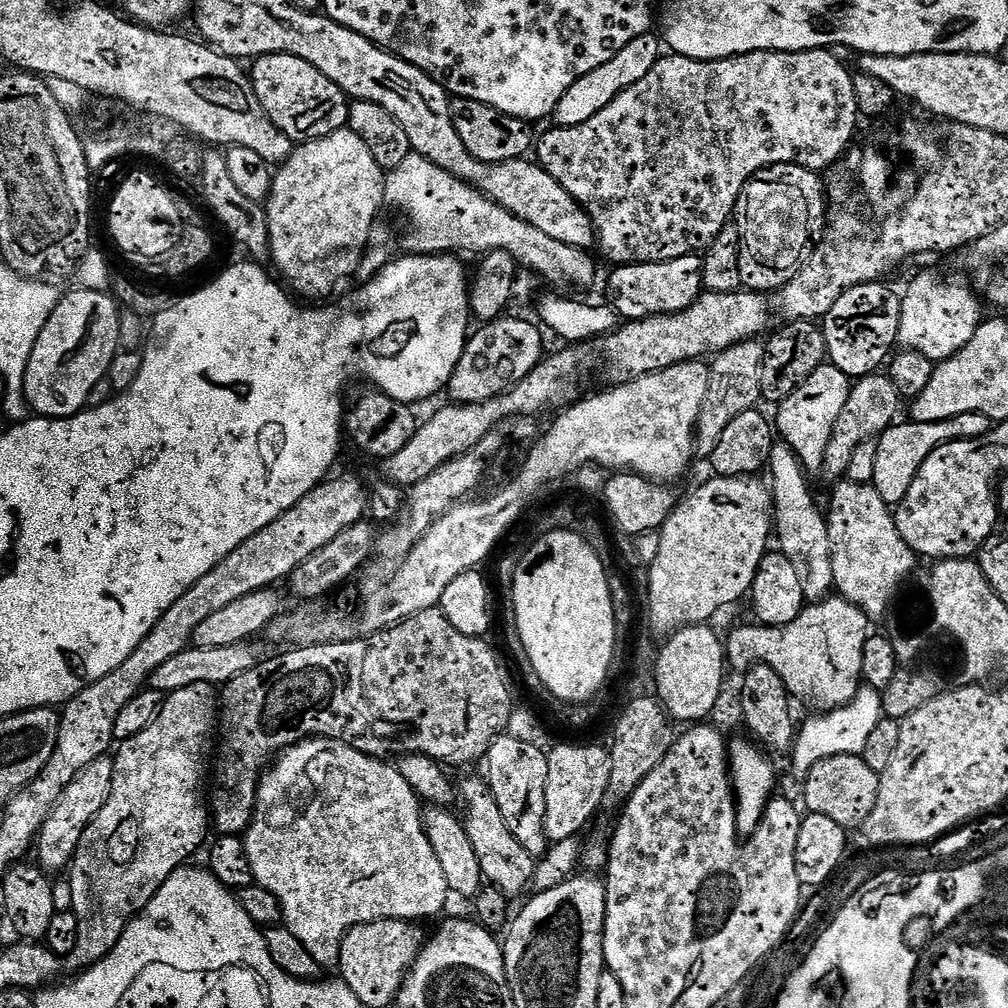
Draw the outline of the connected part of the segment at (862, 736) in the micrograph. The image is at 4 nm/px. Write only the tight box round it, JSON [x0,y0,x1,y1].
[790,686,884,778]

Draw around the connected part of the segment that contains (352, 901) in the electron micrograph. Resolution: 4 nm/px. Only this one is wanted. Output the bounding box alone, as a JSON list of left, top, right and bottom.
[243,738,450,969]

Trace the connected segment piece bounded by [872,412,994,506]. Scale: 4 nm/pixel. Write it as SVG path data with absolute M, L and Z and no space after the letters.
M962 414L952 420L942 422L897 422L891 428L887 428L876 440L878 459L874 462L874 478L872 484L882 494L882 498L889 506L901 504L908 497L908 491L912 483L921 475L926 458L938 446L948 443L950 440L973 440L979 436L985 436L992 431L994 422L989 416L974 414Z

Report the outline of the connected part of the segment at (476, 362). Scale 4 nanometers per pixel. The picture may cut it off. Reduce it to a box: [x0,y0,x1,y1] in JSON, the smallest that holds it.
[446,318,545,404]

